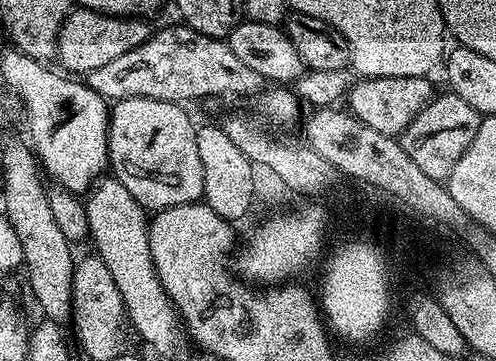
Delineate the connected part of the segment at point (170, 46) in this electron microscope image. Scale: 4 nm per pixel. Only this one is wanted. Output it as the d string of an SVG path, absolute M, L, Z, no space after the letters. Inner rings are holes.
M186 25L152 34L137 48L111 59L106 66L86 74L85 82L106 101L123 98L155 98L186 103L215 95L258 96L266 86L261 75L246 66L222 38L203 35Z

